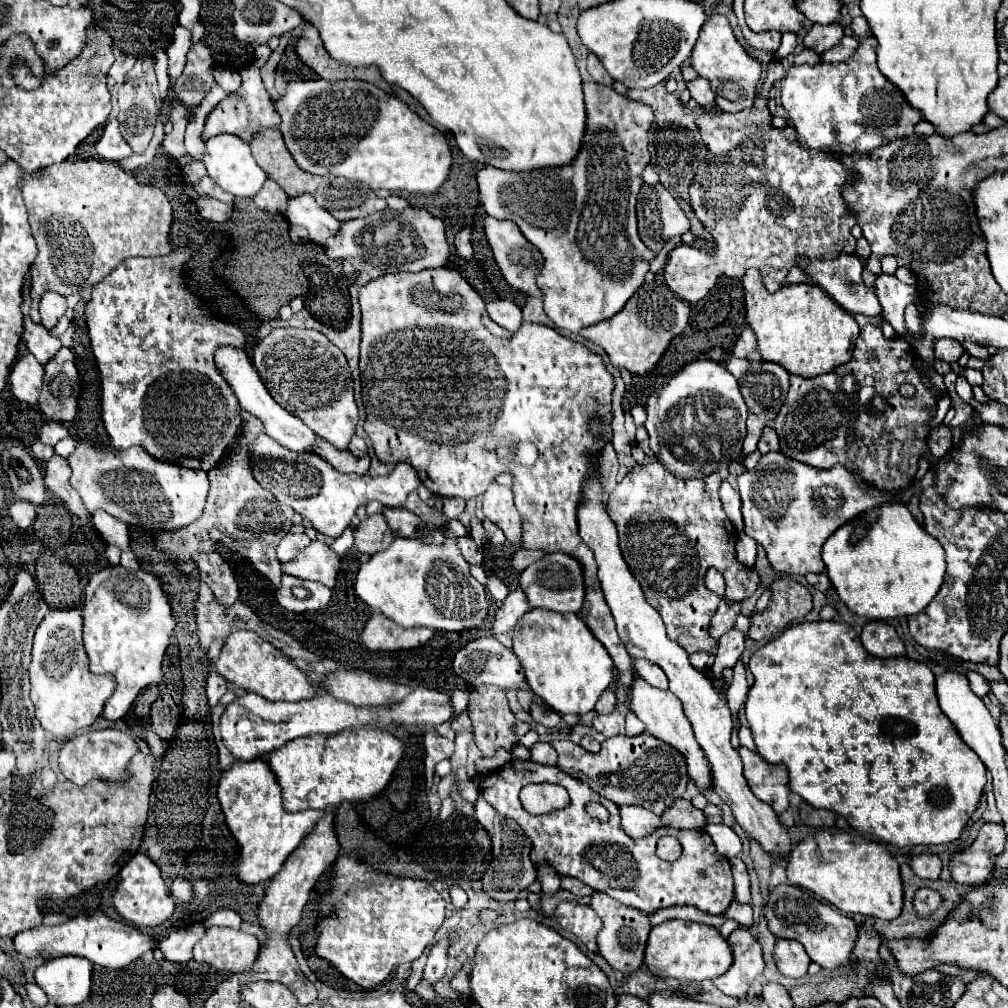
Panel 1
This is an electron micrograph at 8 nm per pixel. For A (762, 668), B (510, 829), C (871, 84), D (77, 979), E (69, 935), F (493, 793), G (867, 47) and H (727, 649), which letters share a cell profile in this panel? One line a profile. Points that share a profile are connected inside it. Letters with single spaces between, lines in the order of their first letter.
A
B
C G
D
E
F
H

